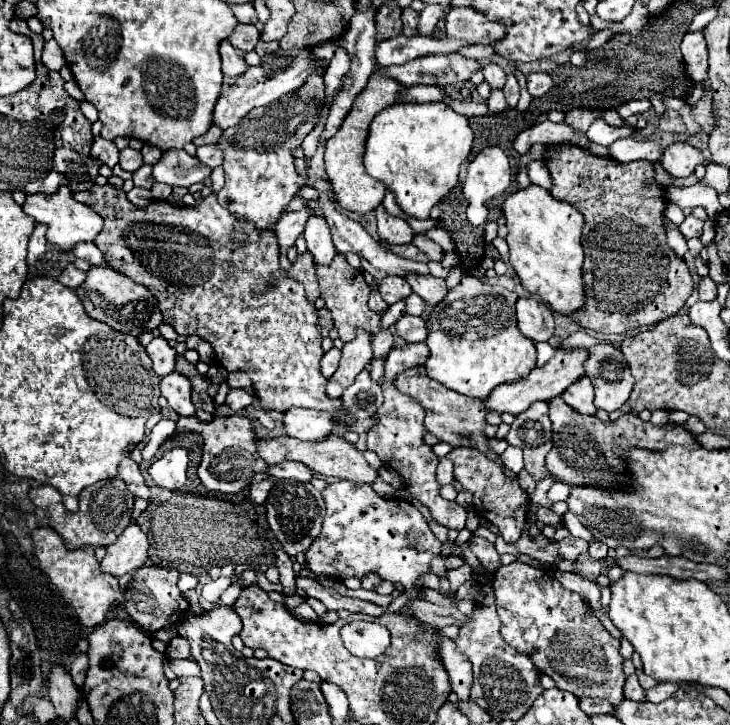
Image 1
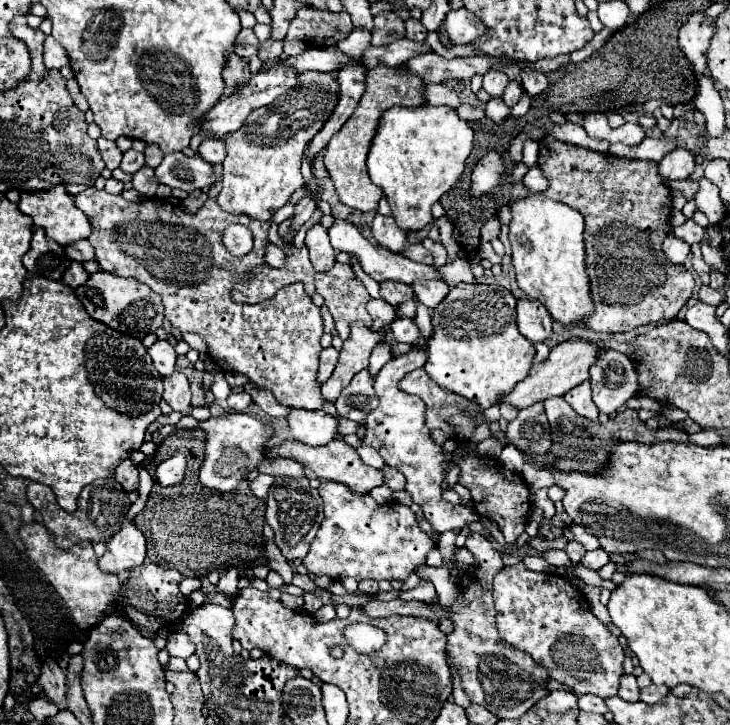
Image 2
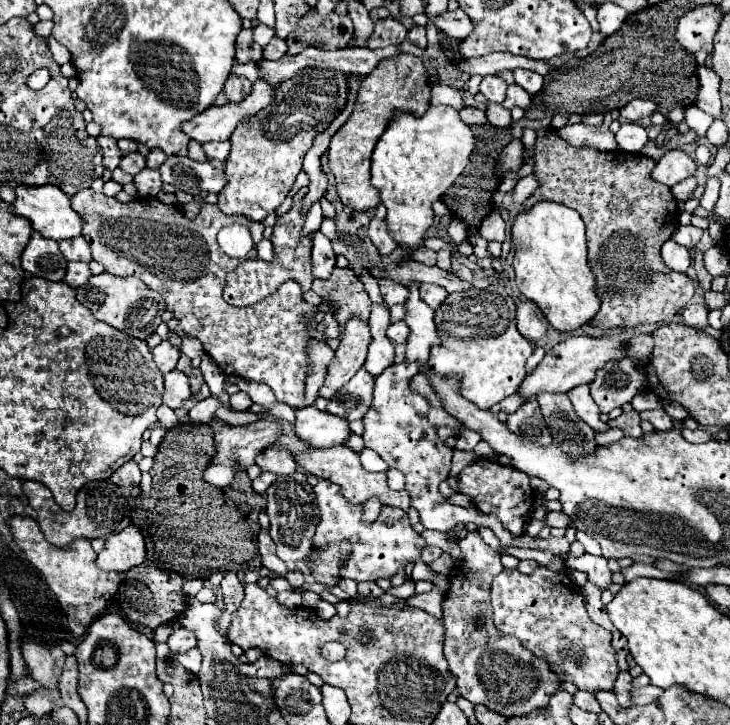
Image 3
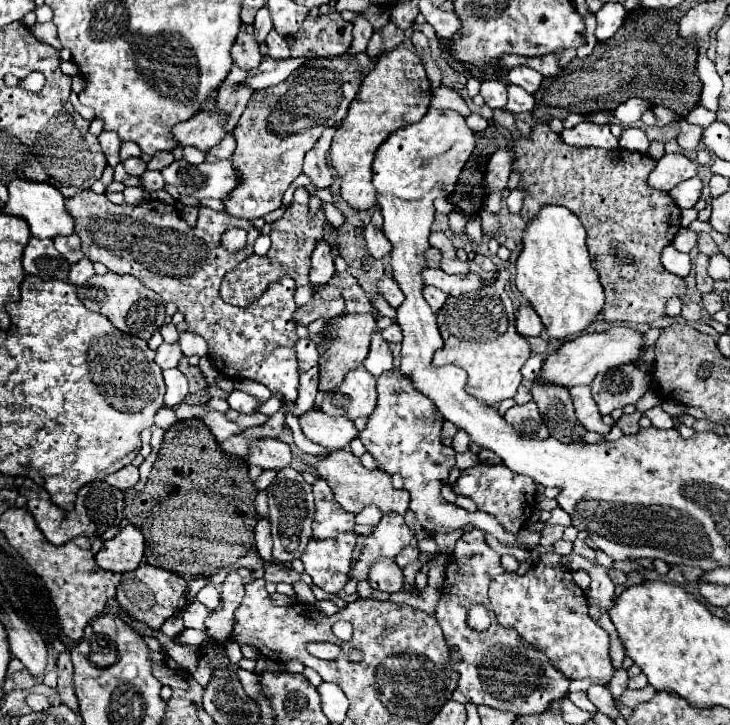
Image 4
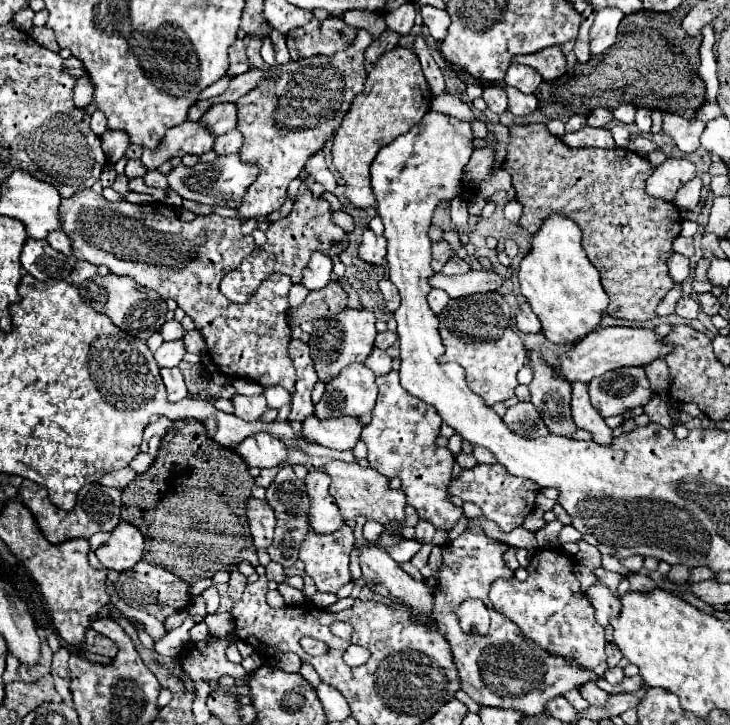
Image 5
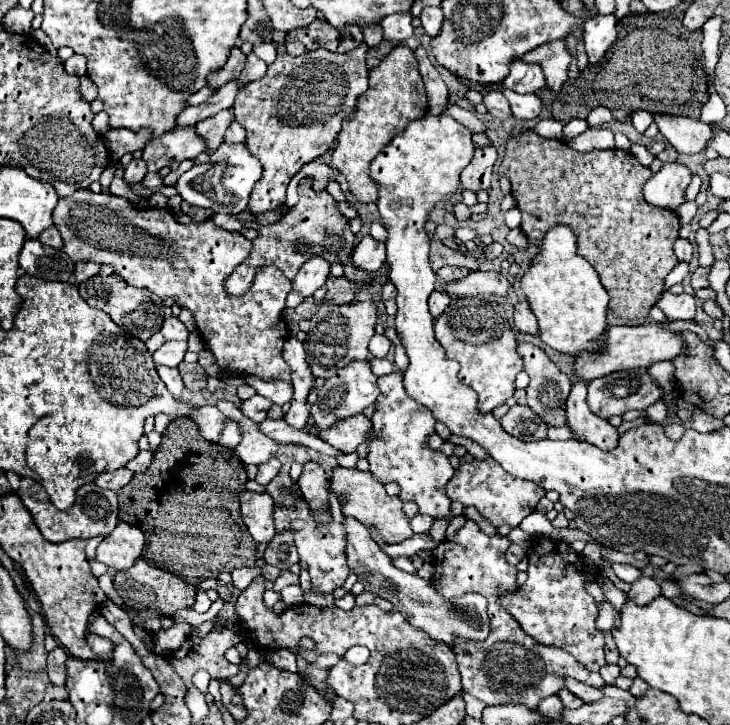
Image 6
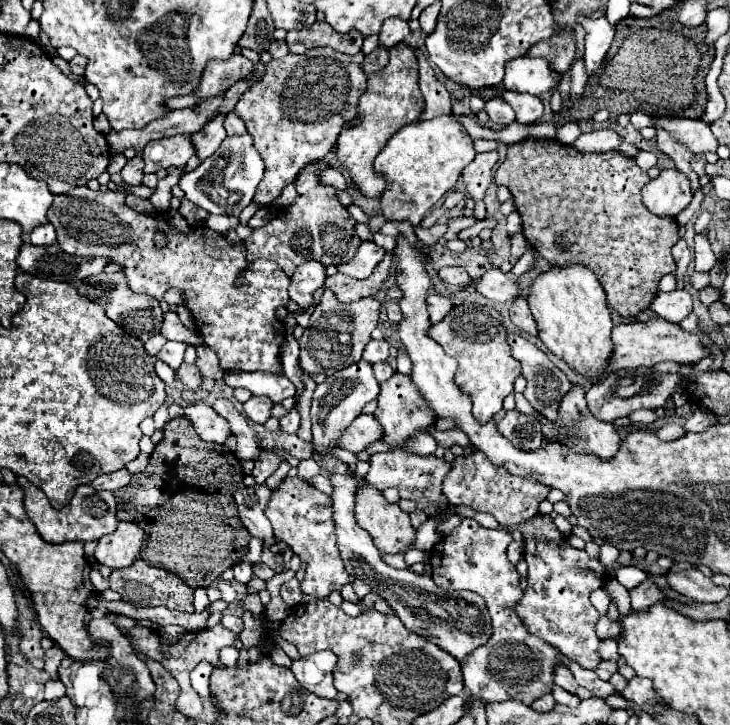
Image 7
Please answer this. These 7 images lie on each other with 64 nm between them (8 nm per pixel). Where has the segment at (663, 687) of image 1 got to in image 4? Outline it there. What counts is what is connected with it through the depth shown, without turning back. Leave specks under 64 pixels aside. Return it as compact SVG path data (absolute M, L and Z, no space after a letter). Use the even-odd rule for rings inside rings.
M648 684L646 688L642 688L642 690L624 690L624 694L620 696L620 702L622 704L626 704L626 706L630 706L630 708L636 708L638 704L642 704L642 702L646 702L646 700L652 700L652 694L656 694L656 690Z

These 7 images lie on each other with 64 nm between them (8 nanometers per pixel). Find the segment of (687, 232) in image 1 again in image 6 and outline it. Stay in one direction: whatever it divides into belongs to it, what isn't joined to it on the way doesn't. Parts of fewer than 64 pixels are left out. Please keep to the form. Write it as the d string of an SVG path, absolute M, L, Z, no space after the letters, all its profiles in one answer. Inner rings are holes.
M678 238L678 240L674 242L674 254L678 256L678 260L690 262L690 258L692 258L692 254L694 254L694 246L692 246L692 242L686 240L686 238Z

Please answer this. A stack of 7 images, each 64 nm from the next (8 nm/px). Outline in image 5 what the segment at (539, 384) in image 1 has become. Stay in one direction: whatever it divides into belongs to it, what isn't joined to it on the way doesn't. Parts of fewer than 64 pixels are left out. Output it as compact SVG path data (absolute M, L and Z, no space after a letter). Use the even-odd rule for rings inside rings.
M610 326L590 332L580 340L580 344L570 344L568 352L560 356L560 372L568 382L590 382L594 376L602 376L608 370L616 370L620 366L646 366L652 360L670 352L670 346L664 344L656 334L648 328L624 328L624 326Z

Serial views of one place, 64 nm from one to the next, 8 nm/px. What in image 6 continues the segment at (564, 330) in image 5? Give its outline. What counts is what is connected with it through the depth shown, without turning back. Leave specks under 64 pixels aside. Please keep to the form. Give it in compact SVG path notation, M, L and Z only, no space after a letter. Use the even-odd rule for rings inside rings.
M566 224L548 228L540 240L540 252L522 276L522 292L538 318L540 338L550 348L576 356L582 350L594 350L596 338L608 328L608 294L592 264L578 254L576 234Z

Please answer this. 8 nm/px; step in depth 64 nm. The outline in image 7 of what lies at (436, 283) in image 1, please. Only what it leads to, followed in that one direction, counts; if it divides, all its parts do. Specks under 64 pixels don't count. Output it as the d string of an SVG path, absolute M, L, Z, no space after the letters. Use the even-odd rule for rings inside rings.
M430 294L428 296L428 314L430 314L430 322L432 324L440 322L448 314L450 308L452 308L450 298L440 296L440 294Z

